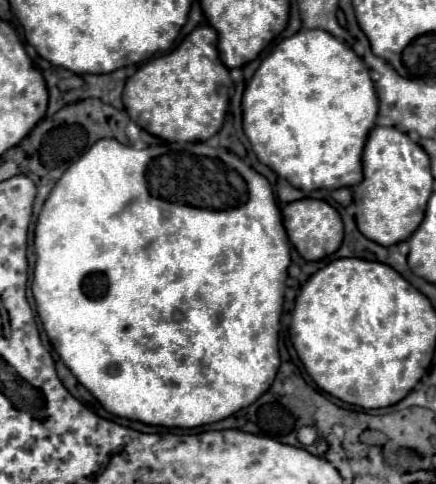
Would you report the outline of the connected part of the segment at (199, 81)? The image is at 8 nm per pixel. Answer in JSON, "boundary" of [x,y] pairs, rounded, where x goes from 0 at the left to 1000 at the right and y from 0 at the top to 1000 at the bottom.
{"boundary":[[[461,52],[401,105],[319,136],[310,155],[291,163],[282,213],[296,242],[356,283],[415,295],[475,291],[507,267],[532,196],[505,196],[498,190],[505,178],[532,184],[528,149],[502,116],[498,66],[479,52]]]}

